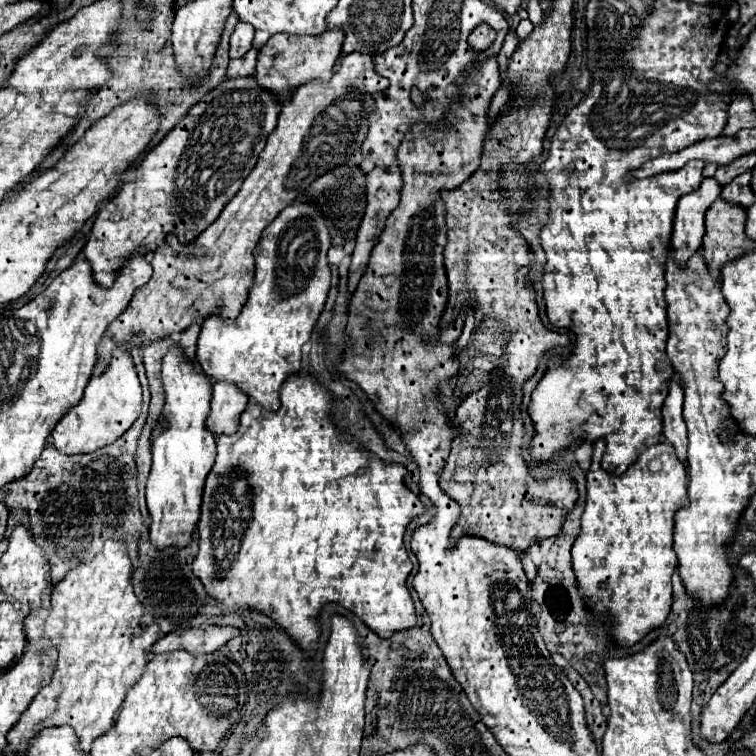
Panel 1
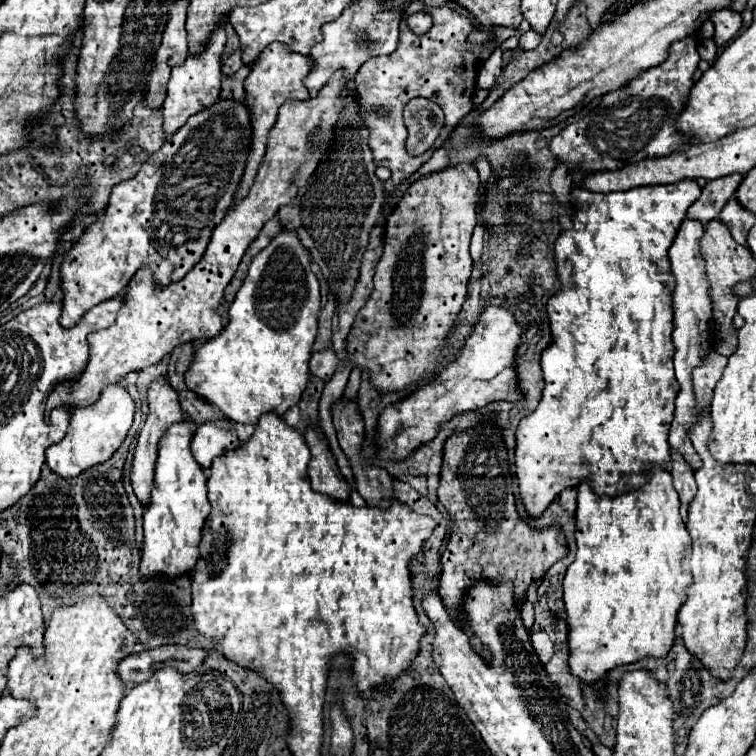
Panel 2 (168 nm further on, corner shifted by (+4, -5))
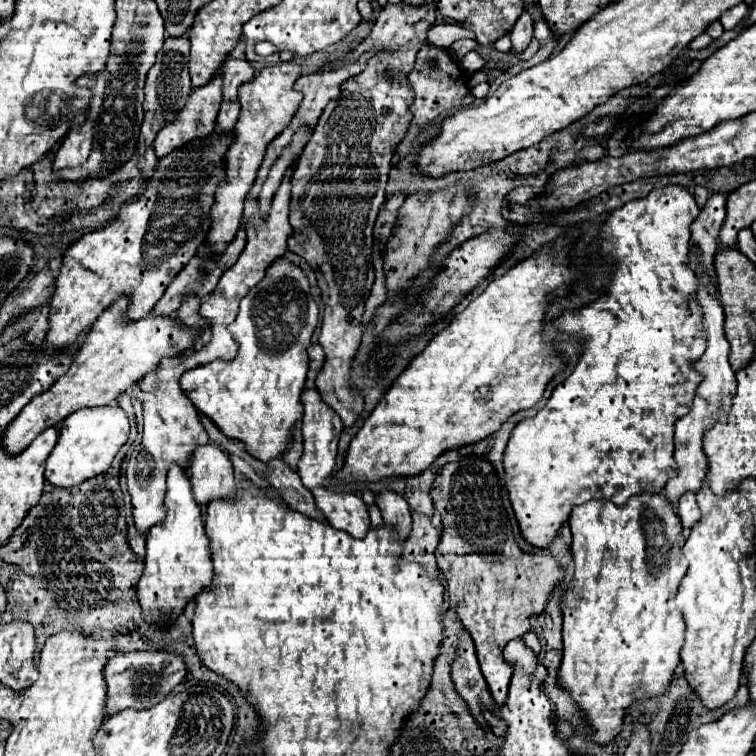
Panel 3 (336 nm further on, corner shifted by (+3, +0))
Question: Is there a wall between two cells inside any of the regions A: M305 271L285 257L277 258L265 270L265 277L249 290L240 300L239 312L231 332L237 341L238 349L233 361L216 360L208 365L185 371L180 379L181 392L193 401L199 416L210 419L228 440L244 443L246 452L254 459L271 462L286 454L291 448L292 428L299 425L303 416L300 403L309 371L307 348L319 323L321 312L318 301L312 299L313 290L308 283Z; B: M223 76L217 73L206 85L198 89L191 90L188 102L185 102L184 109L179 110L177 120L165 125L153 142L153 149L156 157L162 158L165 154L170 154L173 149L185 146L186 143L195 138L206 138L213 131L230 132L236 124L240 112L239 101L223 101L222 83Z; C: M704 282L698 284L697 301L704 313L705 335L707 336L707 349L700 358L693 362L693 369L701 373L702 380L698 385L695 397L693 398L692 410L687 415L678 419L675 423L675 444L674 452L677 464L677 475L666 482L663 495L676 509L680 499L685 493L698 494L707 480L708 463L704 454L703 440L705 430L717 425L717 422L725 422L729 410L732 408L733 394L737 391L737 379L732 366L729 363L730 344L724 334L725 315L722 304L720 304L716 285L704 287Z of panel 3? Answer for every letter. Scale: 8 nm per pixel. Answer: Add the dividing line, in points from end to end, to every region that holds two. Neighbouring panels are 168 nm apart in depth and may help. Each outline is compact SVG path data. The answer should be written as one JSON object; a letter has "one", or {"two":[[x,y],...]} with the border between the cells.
{"A":"one","B":{"two":[[223,101],[220,104],[214,123],[215,130]]},"C":"one"}

